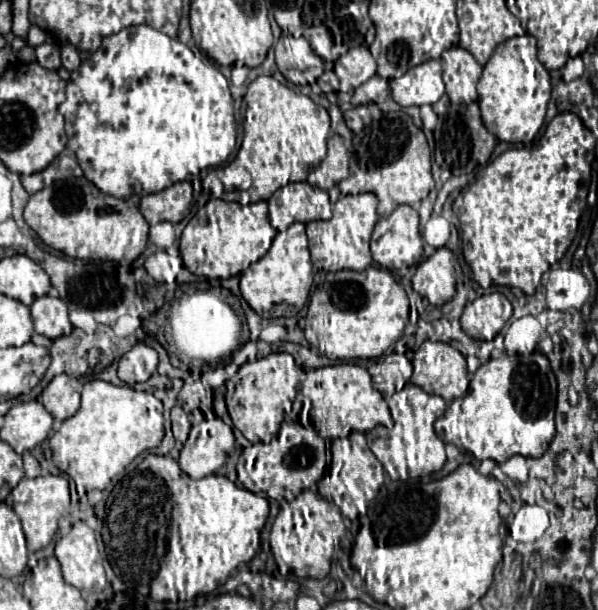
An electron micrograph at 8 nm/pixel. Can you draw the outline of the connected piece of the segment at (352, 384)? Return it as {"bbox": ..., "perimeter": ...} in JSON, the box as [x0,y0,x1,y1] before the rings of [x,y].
{"bbox":[292,362,393,438],"perimeter":[[[352,362],[337,363],[307,371],[301,390],[292,404],[294,421],[308,427],[308,421],[321,438],[345,438],[353,430],[367,432],[375,426],[393,428],[389,406],[383,396],[373,388],[371,376],[365,368]]]}

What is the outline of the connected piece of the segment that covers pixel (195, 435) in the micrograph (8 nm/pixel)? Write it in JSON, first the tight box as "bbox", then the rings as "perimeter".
{"bbox":[178,383,235,478],"perimeter":[[[202,383],[205,388],[206,394],[202,397],[201,402],[199,403],[199,408],[195,408],[192,411],[188,412],[184,410],[189,415],[189,420],[191,422],[191,432],[189,432],[189,438],[187,442],[183,444],[183,450],[181,450],[181,458],[179,458],[178,463],[181,466],[181,470],[185,474],[189,474],[191,478],[203,478],[203,476],[209,476],[213,472],[217,472],[225,460],[227,460],[227,454],[233,450],[233,444],[235,444],[235,438],[233,438],[233,430],[219,418],[213,410],[213,400],[214,400],[214,391],[212,387],[206,386]]]}

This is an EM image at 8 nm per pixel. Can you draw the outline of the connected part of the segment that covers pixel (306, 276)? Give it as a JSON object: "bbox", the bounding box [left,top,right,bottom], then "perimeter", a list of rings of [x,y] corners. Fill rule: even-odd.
{"bbox":[239,224,313,318],"perimeter":[[[293,224],[285,232],[279,232],[269,248],[269,252],[253,262],[240,275],[239,288],[247,304],[259,312],[261,318],[281,318],[295,316],[307,302],[313,284],[313,268],[309,258],[309,246],[303,224]]]}

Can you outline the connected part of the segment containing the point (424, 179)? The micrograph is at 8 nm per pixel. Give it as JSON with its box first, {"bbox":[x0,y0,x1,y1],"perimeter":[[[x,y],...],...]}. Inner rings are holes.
{"bbox":[338,112,433,216],"perimeter":[[[403,112],[381,114],[381,118],[377,122],[371,122],[361,134],[357,134],[353,138],[353,146],[355,146],[355,154],[357,154],[357,157],[353,155],[350,159],[350,167],[352,167],[350,174],[353,175],[338,184],[342,196],[363,192],[375,194],[379,200],[379,206],[377,206],[379,216],[389,216],[401,204],[415,204],[415,202],[421,202],[423,198],[427,198],[429,190],[433,188],[431,150],[425,140],[425,134],[421,132],[421,128],[417,128],[413,124],[413,120],[407,114],[403,114]]]}

